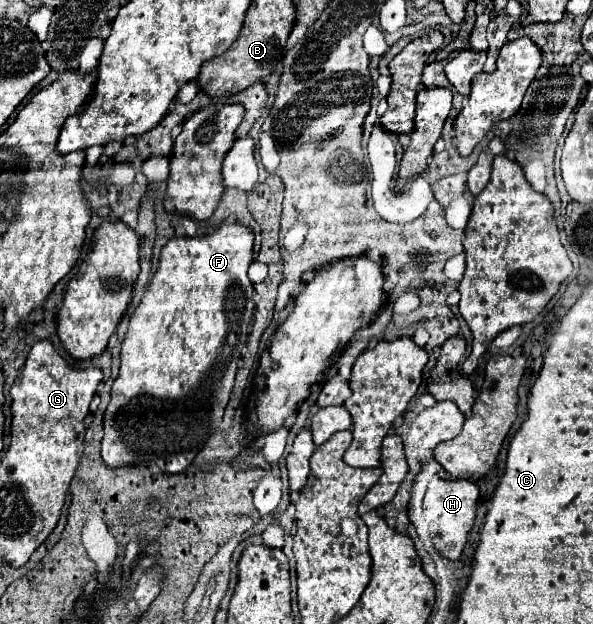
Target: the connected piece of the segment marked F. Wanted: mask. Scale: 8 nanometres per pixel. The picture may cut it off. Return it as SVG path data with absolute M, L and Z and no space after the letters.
M229 220L223 222L219 230L215 230L213 236L209 238L171 238L163 250L161 250L161 258L159 258L159 270L155 272L141 304L137 306L135 314L131 316L129 322L129 330L127 336L123 340L121 346L121 372L119 378L113 384L111 390L111 402L105 410L103 422L105 422L105 436L101 442L101 456L105 460L105 464L109 464L111 468L119 468L119 466L137 466L137 464L147 464L151 468L159 468L165 474L181 474L189 468L189 464L193 462L193 458L199 454L199 450L205 446L207 438L219 430L221 426L221 418L223 418L223 410L229 402L231 396L231 388L233 388L233 380L235 380L235 372L237 372L237 362L241 358L241 348L247 342L247 326L253 320L253 312L255 312L255 302L253 302L253 284L247 278L247 268L253 262L253 234L249 232L247 226Z

